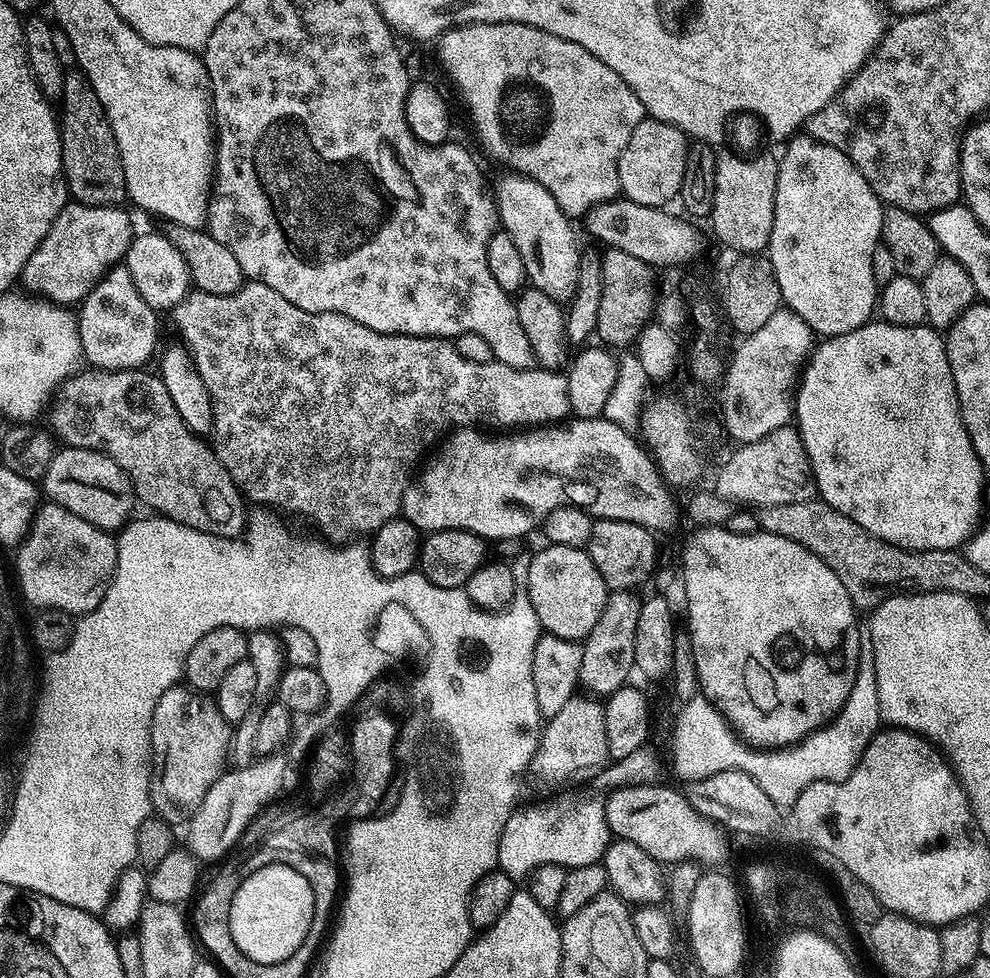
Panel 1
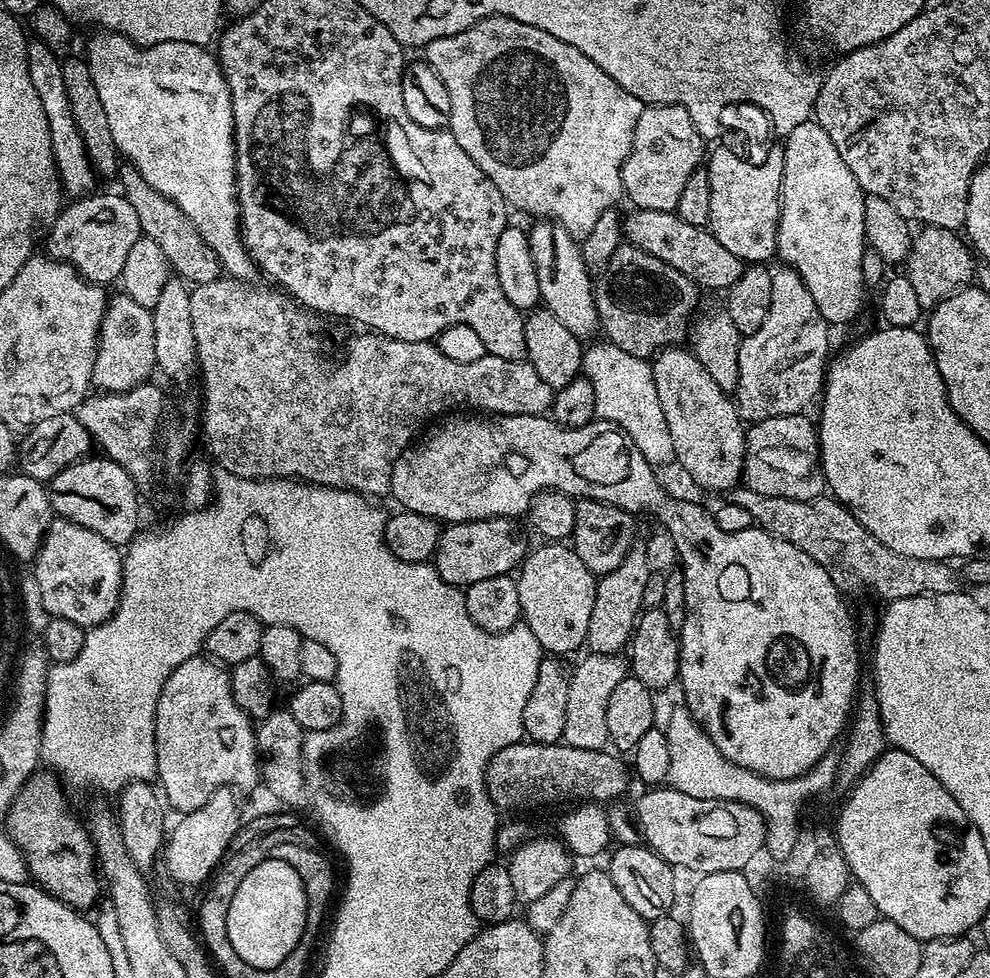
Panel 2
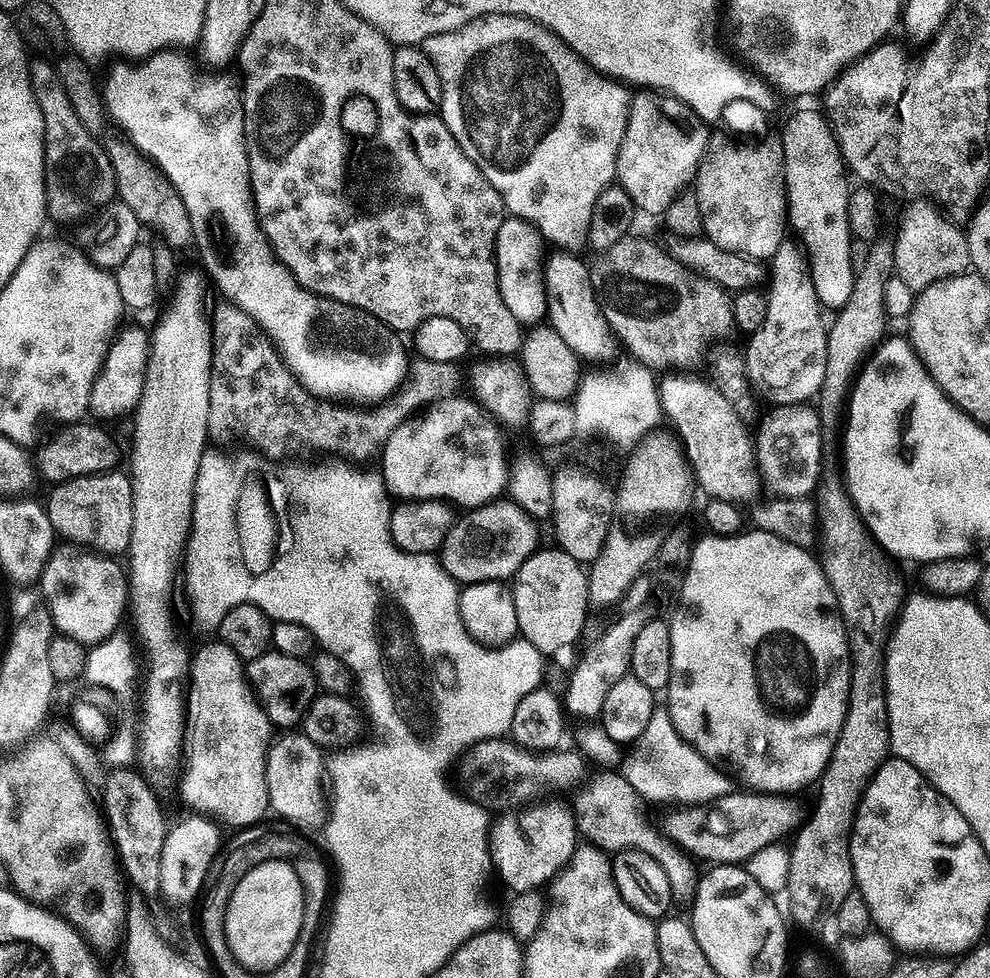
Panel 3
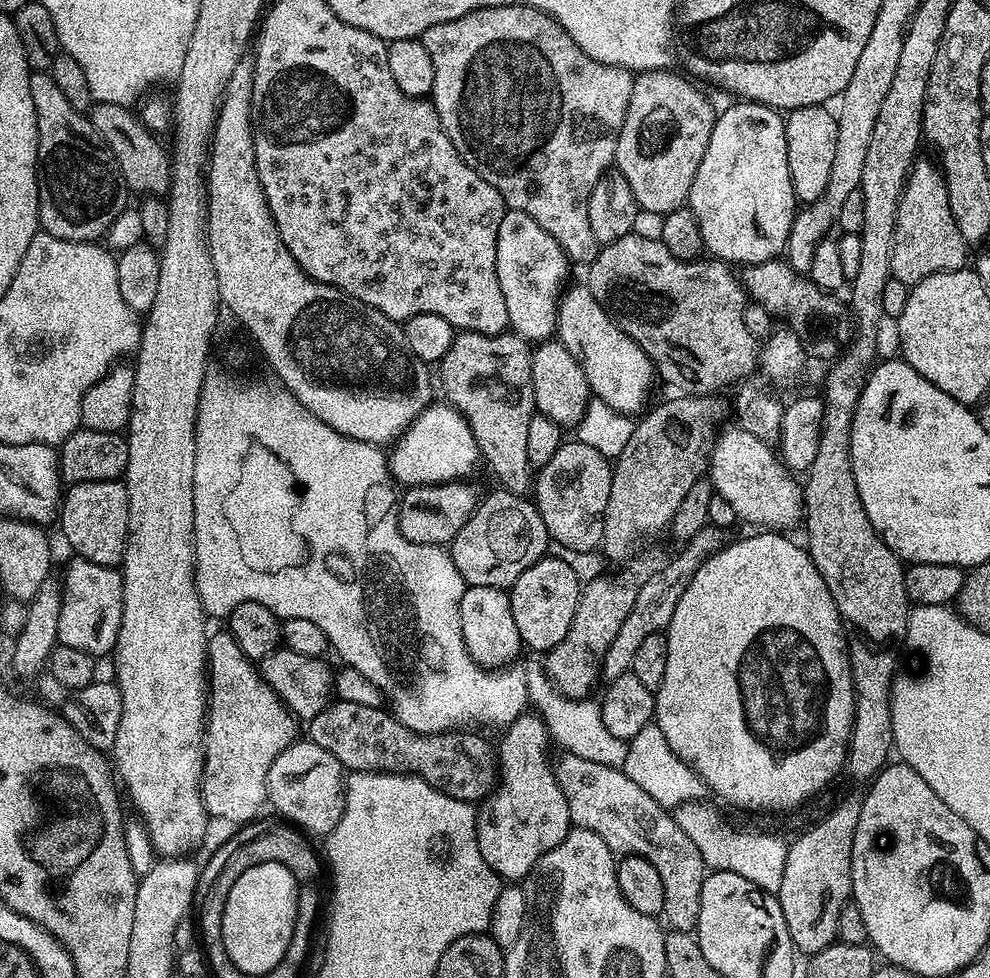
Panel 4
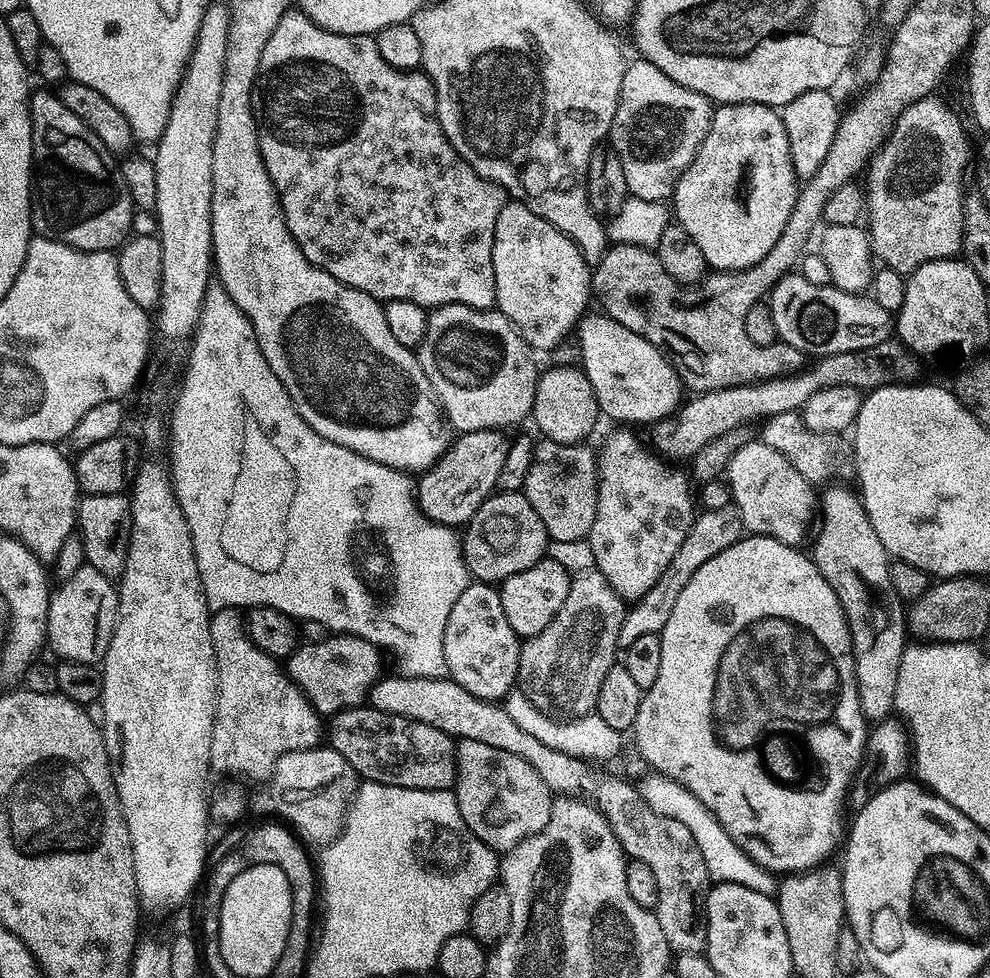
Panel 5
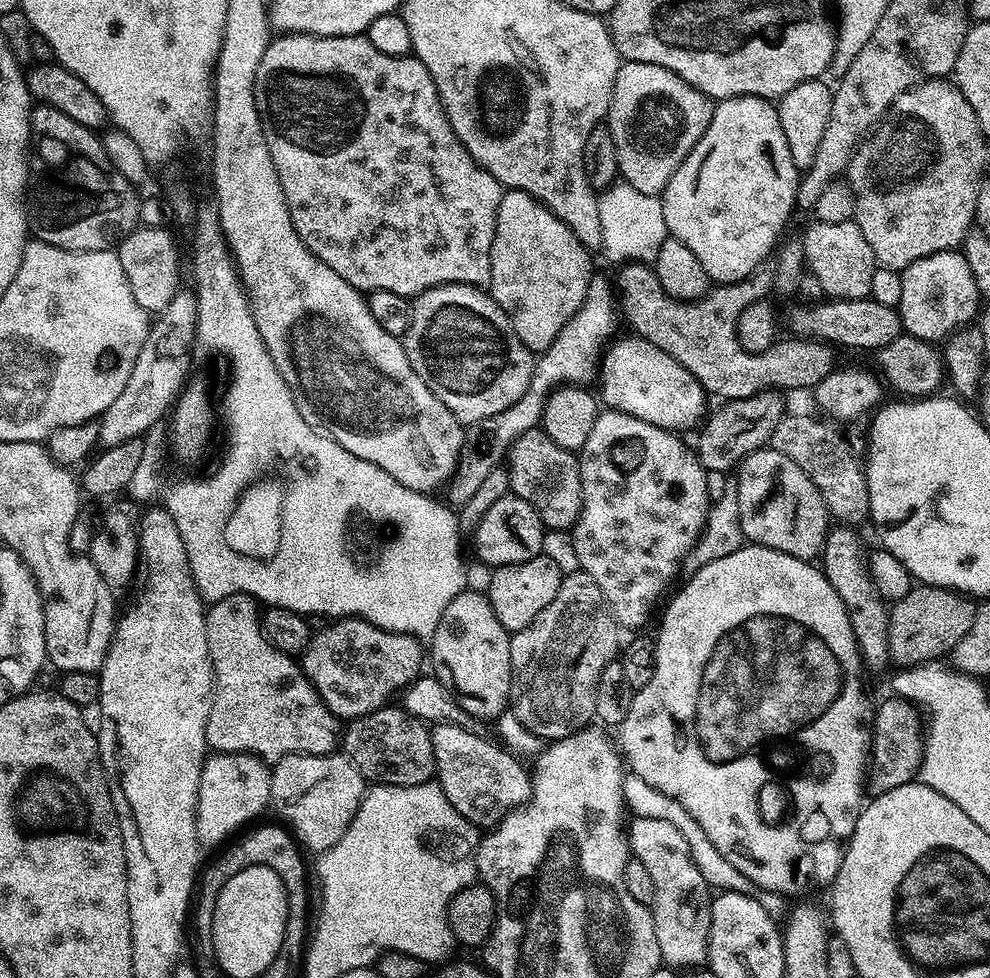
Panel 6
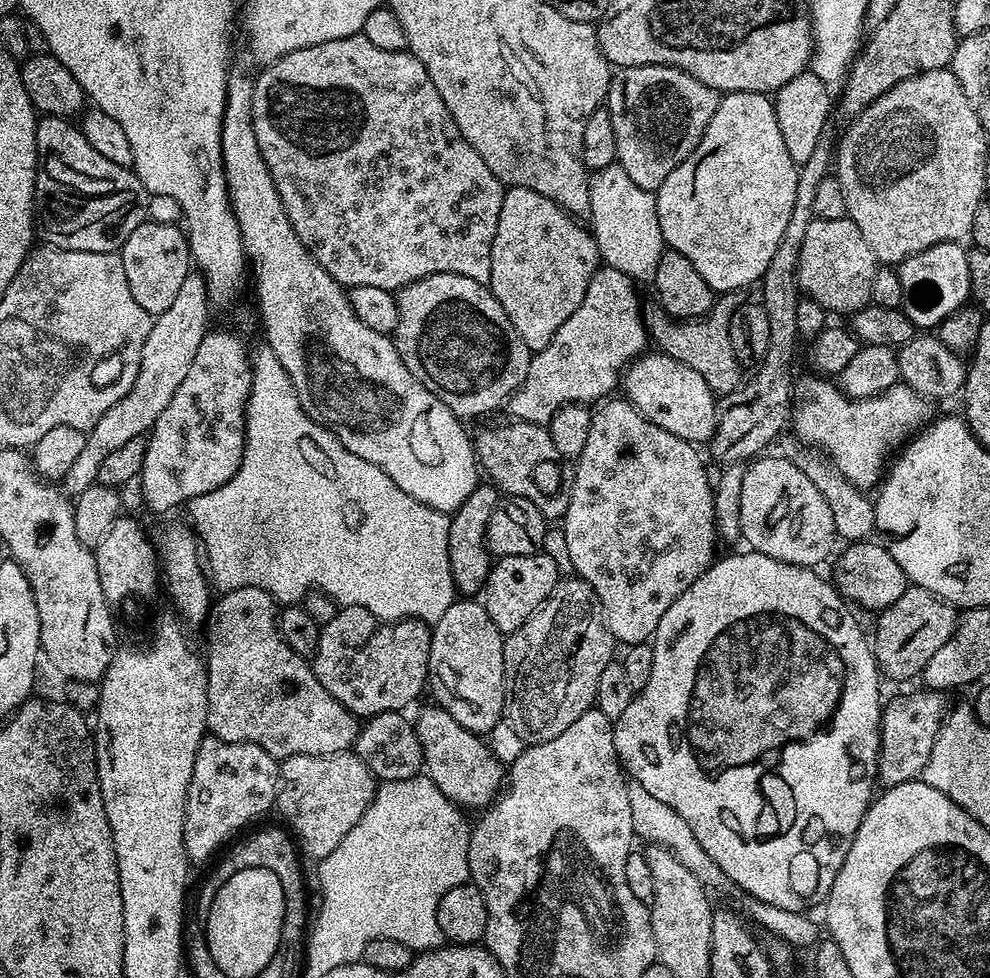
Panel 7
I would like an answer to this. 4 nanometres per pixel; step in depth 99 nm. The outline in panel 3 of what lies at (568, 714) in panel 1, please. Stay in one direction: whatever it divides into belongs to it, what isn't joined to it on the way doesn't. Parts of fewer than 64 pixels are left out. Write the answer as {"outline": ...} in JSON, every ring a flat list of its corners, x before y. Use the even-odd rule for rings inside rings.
{"outline":[[643,606,625,611,625,616,618,617,577,662,576,669,568,680,568,694,564,696,569,713,574,712,580,716,592,716,592,718,599,717,602,702,606,702,606,694,610,694,610,686,614,686,618,678,629,675,630,653,634,646,634,638,650,619,650,613,647,610,648,608]]}

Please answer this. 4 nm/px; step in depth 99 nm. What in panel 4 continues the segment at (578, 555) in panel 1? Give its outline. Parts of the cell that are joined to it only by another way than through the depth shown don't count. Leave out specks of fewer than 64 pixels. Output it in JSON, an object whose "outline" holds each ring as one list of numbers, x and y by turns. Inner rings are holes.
{"outline":[[553,554,534,562,512,584,512,613,514,626,518,626,521,645,525,649,533,648,536,654,547,654,562,638,566,638,566,630,570,630,570,622,574,622,574,610,578,610,582,580,564,560]]}

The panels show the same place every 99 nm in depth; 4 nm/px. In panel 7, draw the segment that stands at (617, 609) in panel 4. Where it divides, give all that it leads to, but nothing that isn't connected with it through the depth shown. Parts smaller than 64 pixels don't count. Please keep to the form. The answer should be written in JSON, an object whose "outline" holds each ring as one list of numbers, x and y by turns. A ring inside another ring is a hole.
{"outline":[[571,579,557,580,556,589,546,598,546,602,542,602,542,606,538,610,534,610,534,614,530,614,530,618,526,618,526,622,522,622,522,626,518,626,518,630,507,633,504,642,504,716,506,723,514,730,514,734,518,734,518,738,522,738,525,745,528,746,550,742,550,738,558,738,558,734,562,734,562,730,566,730,571,723,578,722,578,718,582,718,582,714,586,714,586,710,595,705,598,678,602,678,602,670,606,670,606,666,613,663,614,660,614,656,612,656,614,641,604,622,604,613,600,611,600,599,585,580]]}

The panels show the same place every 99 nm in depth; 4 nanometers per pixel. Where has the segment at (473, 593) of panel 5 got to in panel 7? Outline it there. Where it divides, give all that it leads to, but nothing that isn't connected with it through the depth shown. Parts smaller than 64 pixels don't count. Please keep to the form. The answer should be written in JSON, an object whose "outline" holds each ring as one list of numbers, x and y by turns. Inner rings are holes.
{"outline":[[457,598,453,600,450,610,442,614,431,625,430,662,428,663,427,687,432,688,432,696,439,707,444,708,458,726,477,734,491,733,495,724,501,723,504,716,504,642,505,633,490,622,483,603,476,598]]}

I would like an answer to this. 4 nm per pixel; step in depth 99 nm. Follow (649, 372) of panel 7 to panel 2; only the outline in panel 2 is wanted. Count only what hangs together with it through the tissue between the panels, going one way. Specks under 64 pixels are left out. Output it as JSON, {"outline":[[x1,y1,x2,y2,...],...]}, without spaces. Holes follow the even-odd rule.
{"outline":[[541,219,533,228,527,229,528,241,530,242,530,254,534,258,534,270,538,270,538,290,543,307,554,314,570,330,570,334,581,338,592,336,600,328,600,319,596,309,596,294,594,291,594,276,588,272,588,268,580,253,580,244,561,224,556,224,553,220]]}

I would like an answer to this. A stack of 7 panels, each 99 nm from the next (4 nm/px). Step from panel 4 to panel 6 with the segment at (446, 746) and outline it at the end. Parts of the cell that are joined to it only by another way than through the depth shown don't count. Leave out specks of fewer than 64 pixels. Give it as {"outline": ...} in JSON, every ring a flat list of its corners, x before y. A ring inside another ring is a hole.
{"outline":[[385,706,365,716,347,721,342,728,342,752,364,775,369,785,389,784,403,788,418,788,427,785,436,775,436,754,429,725,418,717,405,712,403,707]]}

